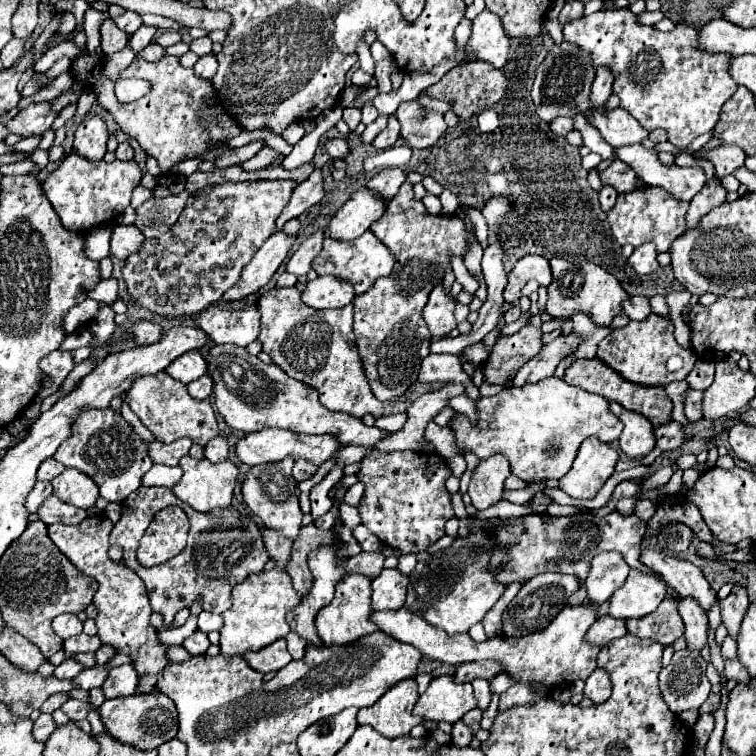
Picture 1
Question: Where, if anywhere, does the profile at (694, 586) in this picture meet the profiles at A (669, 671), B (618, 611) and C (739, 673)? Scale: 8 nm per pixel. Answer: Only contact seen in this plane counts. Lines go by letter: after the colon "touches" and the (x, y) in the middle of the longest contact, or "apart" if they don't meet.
A: apart
B: touches (660, 578)
C: apart

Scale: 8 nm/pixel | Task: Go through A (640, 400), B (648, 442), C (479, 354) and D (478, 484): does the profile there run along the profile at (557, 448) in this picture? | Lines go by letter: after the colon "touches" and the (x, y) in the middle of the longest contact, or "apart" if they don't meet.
A: touches (585, 389)
B: touches (622, 426)
C: apart
D: touches (502, 456)

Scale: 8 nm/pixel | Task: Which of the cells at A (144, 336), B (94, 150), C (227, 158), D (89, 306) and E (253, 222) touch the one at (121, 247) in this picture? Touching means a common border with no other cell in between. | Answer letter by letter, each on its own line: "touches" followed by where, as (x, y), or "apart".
A: apart
B: apart
C: apart
D: apart
E: touches (135, 250)

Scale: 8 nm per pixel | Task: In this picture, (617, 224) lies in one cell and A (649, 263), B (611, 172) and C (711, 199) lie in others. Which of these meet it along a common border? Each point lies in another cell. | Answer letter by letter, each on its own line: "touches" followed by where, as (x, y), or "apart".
A: touches (649, 242)
B: touches (631, 191)
C: touches (685, 216)

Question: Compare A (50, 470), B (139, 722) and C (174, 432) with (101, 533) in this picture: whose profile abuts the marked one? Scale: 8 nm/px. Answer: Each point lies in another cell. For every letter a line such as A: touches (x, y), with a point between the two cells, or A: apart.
A: apart
B: touches (147, 692)
C: apart

